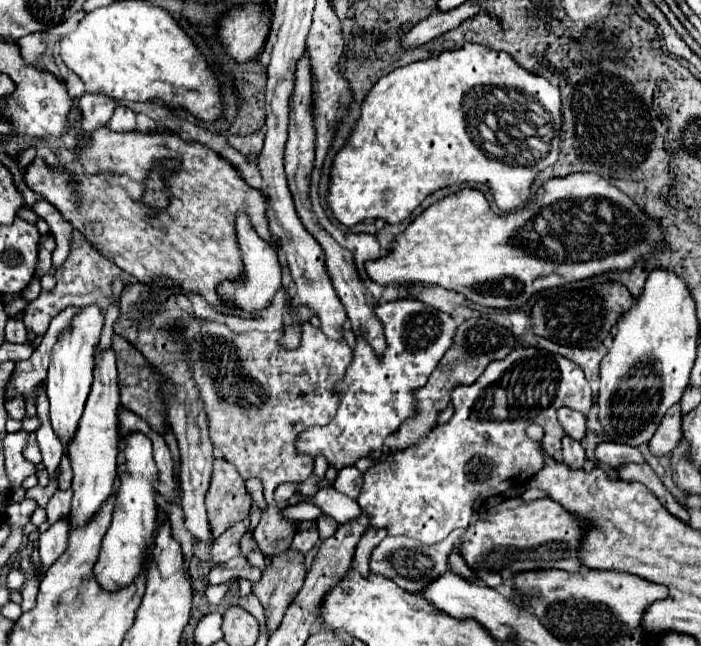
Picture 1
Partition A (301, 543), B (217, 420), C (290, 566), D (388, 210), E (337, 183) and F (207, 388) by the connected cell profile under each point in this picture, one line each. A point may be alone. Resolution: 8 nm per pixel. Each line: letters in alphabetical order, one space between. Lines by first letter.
A
B F
C
D E

